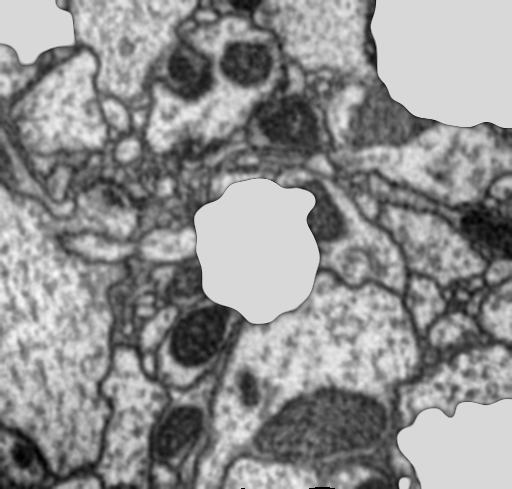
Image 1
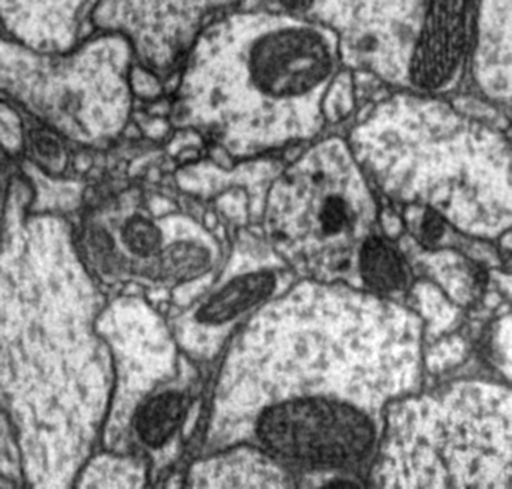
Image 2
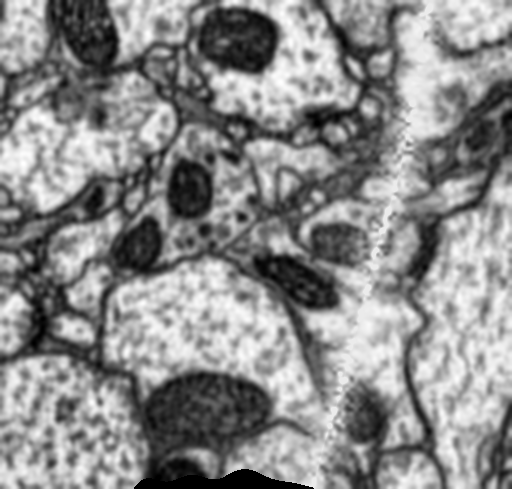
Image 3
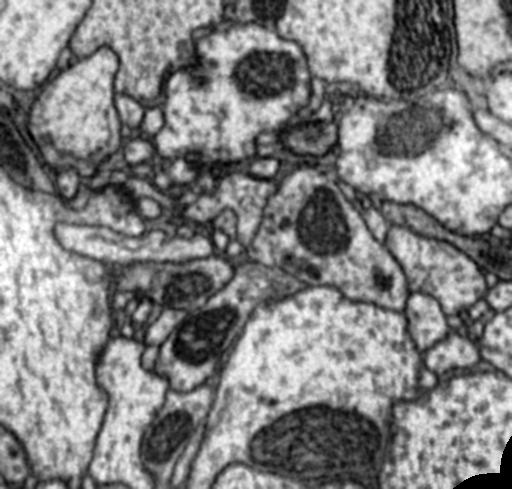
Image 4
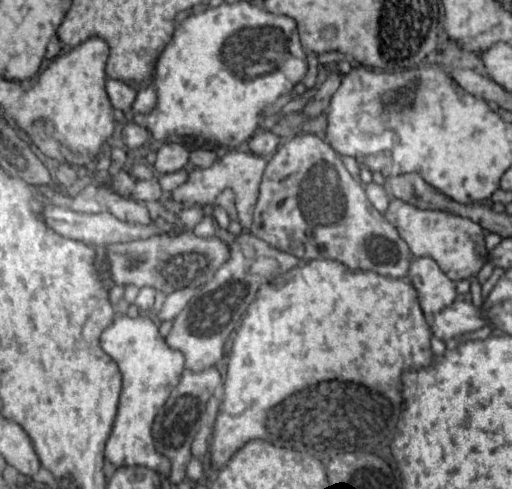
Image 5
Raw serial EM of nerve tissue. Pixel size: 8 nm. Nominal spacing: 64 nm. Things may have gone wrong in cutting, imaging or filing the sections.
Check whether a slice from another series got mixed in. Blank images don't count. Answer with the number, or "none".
none

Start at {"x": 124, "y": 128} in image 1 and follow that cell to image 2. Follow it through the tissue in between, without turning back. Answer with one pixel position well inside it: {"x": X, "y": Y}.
{"x": 144, "y": 86}

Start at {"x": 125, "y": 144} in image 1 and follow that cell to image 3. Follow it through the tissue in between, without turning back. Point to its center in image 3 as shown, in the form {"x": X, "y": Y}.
{"x": 367, "y": 108}

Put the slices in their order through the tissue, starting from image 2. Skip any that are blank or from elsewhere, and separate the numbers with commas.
2, 3, 5, 4, 1

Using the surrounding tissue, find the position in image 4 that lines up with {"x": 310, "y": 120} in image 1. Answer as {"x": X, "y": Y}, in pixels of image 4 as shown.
{"x": 325, "y": 133}

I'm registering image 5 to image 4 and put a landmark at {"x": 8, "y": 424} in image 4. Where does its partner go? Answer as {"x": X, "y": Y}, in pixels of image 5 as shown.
{"x": 20, "y": 414}

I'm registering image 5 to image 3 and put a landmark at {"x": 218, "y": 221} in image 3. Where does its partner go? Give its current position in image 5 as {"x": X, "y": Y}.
{"x": 298, "y": 233}

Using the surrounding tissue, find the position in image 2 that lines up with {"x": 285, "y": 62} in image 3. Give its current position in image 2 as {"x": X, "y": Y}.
{"x": 240, "y": 82}

